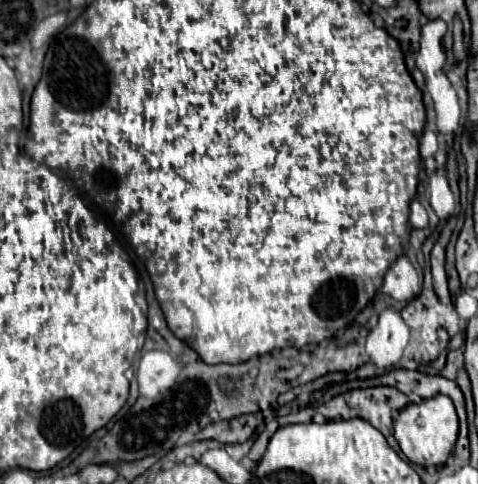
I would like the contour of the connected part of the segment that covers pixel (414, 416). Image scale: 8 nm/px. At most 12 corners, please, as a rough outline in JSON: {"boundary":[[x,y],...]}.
{"boundary":[[443,394],[405,406],[395,422],[401,452],[443,466],[459,434]]}

